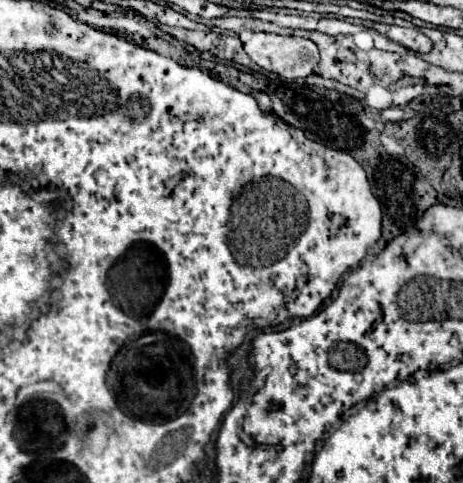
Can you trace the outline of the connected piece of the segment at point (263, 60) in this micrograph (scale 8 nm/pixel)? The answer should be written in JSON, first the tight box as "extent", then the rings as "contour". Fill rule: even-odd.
{"extent":[244,33,318,79],"contour":[[[254,33],[250,41],[244,43],[244,51],[250,55],[254,63],[258,63],[262,69],[276,73],[284,79],[296,79],[296,77],[308,77],[314,73],[318,65],[318,47],[302,37],[284,37],[274,33]]]}

